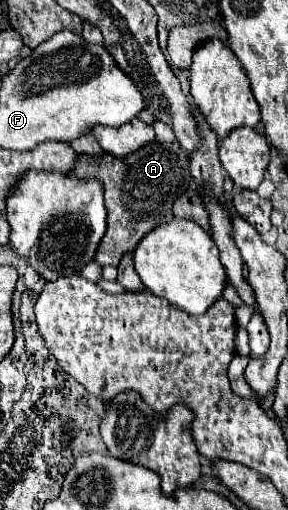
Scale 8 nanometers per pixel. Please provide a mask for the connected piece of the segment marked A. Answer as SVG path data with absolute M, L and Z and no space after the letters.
M149 143L141 151L117 159L105 155L101 159L79 157L73 171L79 179L97 179L105 189L105 209L107 209L107 231L97 247L95 261L103 265L119 265L125 251L133 251L135 245L157 225L173 217L171 207L191 183L189 157L177 143Z

